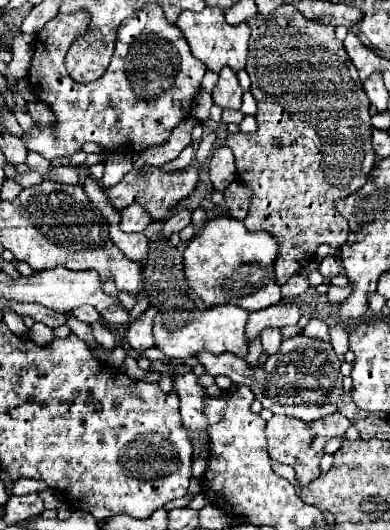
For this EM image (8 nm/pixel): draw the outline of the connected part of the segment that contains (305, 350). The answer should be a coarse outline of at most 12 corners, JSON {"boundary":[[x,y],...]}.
{"boundary":[[284,338],[262,368],[198,352],[208,374],[262,406],[314,422],[342,396],[330,342]]}

